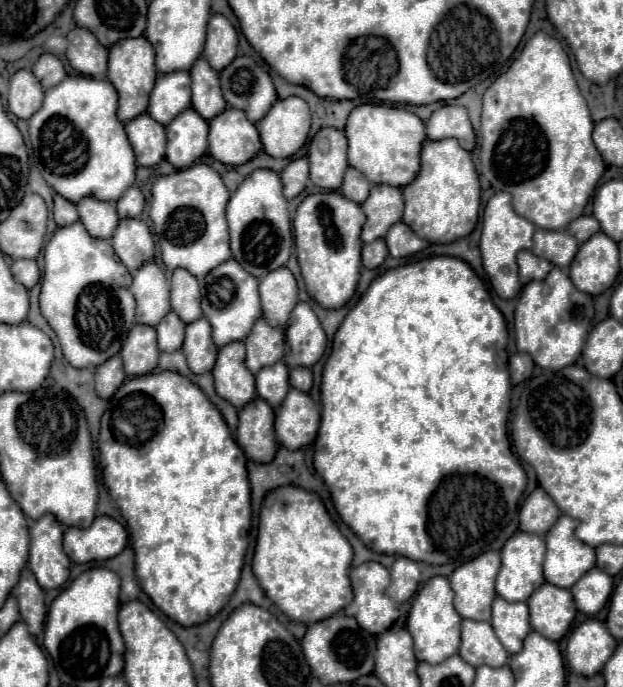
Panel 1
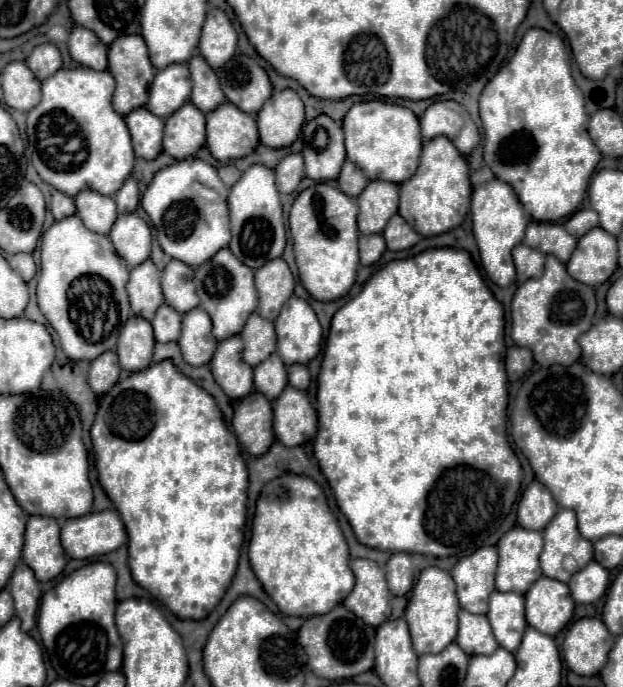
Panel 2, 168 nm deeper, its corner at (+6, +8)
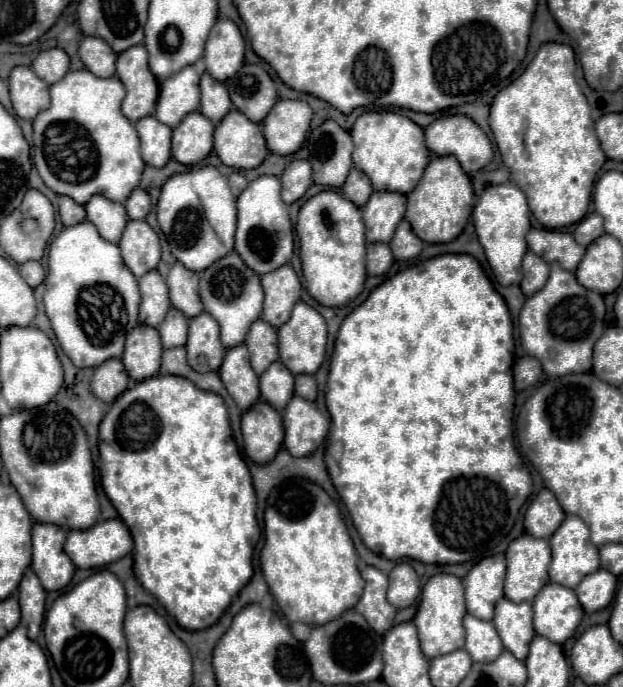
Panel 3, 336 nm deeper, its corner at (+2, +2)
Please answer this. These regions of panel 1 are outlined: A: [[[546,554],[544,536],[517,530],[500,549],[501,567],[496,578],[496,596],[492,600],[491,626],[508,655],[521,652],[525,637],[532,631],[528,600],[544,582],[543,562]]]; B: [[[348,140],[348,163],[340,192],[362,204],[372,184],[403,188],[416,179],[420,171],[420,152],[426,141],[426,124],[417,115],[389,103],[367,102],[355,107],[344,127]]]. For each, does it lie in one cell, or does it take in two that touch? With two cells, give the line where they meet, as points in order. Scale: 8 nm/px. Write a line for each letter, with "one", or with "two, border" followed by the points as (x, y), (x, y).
A: two, border (496, 596), (501, 596), (509, 601), (527, 602)
B: two, border (349, 166), (359, 170), (371, 184)

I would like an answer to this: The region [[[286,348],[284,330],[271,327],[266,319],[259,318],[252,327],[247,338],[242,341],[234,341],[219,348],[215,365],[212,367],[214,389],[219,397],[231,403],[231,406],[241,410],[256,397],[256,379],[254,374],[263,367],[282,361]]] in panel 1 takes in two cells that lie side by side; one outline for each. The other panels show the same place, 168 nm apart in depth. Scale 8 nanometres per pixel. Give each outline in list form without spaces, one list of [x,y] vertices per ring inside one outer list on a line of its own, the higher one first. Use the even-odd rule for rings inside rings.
[[[259,318],[244,339],[246,367],[257,374],[263,367],[282,361],[286,339],[284,330],[271,327],[266,319]]]
[[[234,341],[219,348],[212,378],[217,395],[238,410],[256,397],[256,379],[246,367],[244,342]]]

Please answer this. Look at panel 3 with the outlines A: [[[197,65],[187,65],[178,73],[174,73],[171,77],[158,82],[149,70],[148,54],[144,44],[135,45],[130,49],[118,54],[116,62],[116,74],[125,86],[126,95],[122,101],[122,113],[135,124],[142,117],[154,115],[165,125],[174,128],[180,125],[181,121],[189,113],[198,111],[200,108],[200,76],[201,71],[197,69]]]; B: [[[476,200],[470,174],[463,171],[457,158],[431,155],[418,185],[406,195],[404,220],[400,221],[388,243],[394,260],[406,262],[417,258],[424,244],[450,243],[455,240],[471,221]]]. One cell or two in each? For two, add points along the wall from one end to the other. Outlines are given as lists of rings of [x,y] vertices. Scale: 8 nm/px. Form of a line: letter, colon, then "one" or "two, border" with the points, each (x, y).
A: two, border (160, 82), (157, 98), (154, 114)
B: two, border (404, 220), (412, 231), (424, 243)

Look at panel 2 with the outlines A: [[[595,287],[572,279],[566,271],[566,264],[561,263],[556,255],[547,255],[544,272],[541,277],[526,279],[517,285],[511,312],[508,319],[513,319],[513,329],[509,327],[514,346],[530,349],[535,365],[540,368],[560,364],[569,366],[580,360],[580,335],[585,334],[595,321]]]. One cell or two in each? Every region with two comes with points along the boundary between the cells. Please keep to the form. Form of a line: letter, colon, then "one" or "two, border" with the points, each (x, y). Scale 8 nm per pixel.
A: one

